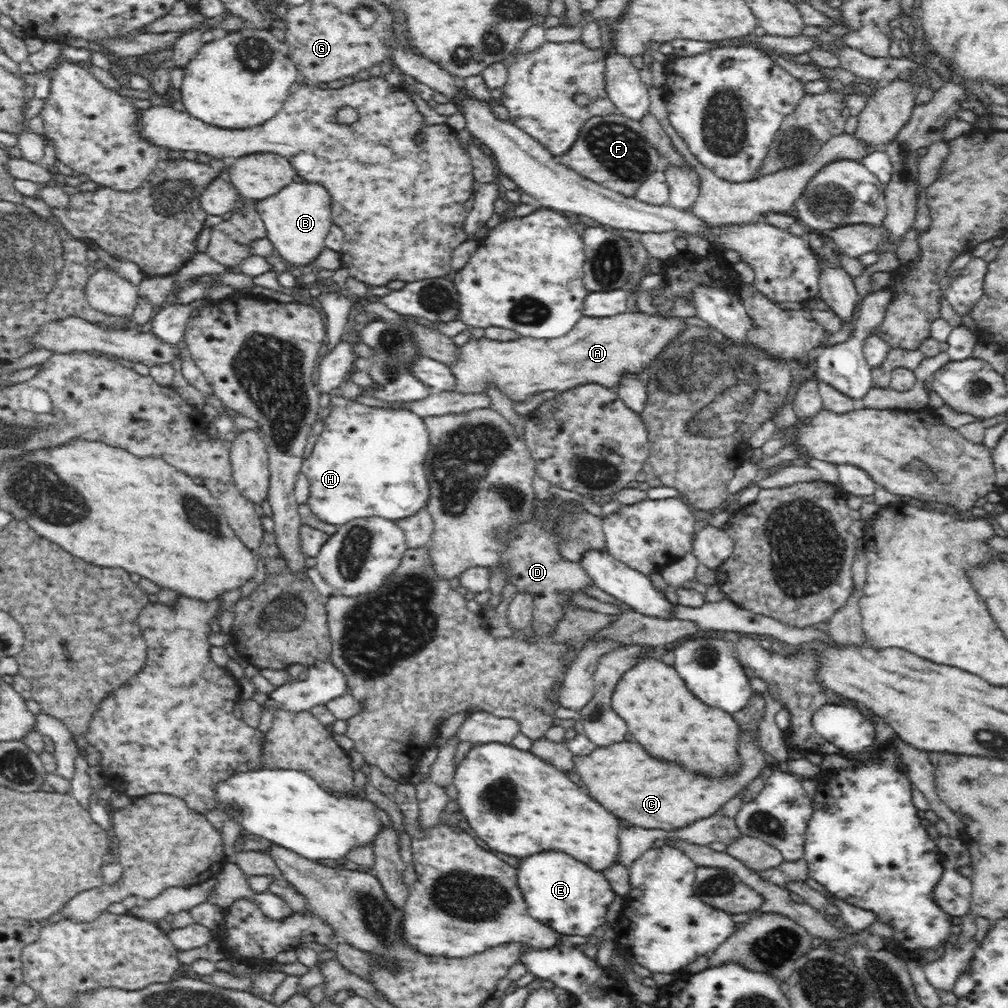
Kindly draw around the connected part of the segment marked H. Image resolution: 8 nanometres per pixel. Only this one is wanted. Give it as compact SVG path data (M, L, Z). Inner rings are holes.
M336 394L325 397L324 405L328 407L328 415L323 418L322 432L314 442L312 453L301 464L301 473L309 482L307 503L312 512L320 520L338 526L367 516L397 521L425 508L430 498L425 465L430 435L424 419L406 407L368 406L354 397Z

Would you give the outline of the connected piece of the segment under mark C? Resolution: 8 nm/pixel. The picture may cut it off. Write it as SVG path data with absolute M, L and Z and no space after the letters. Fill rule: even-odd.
M741 732L737 758L742 760L742 768L738 768L738 776L714 776L714 780L710 780L710 776L698 776L698 772L692 772L690 768L678 768L678 764L654 760L638 742L626 741L596 748L588 756L574 756L574 768L590 796L631 825L663 831L680 830L717 814L766 767L766 756L757 732Z

